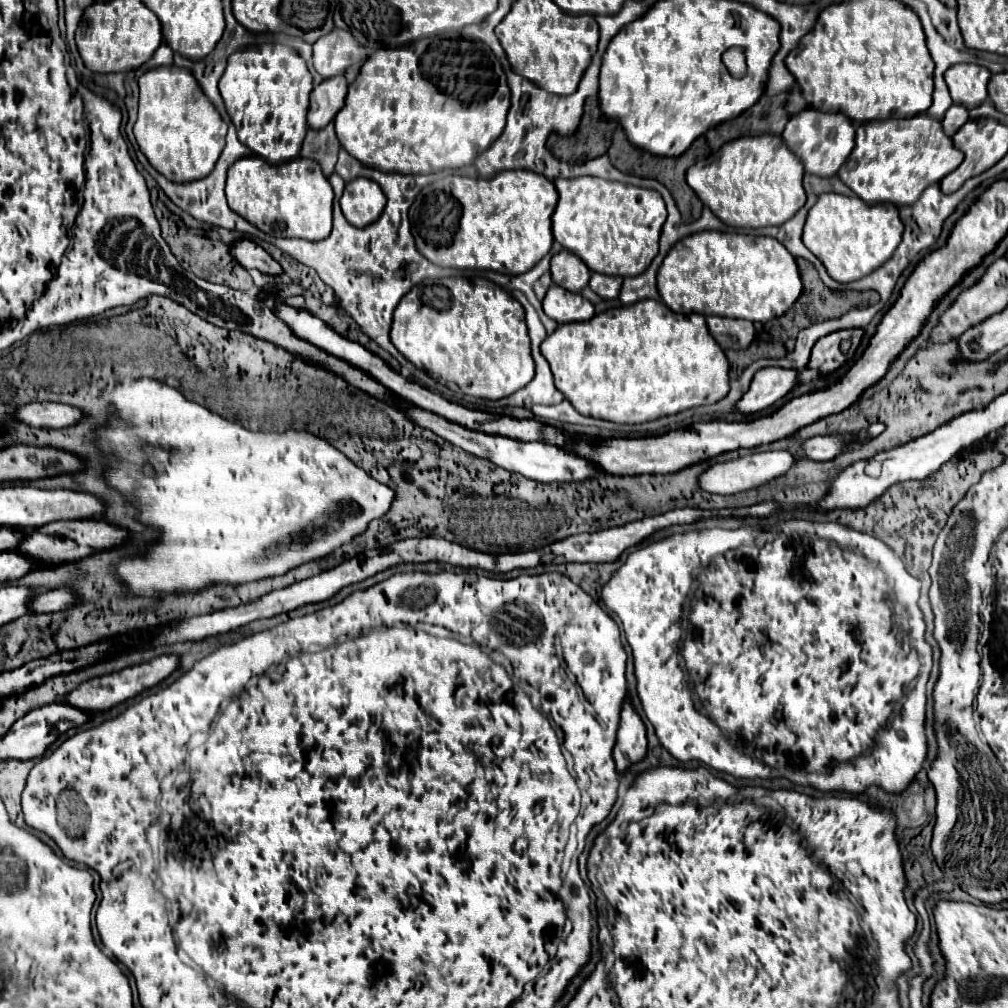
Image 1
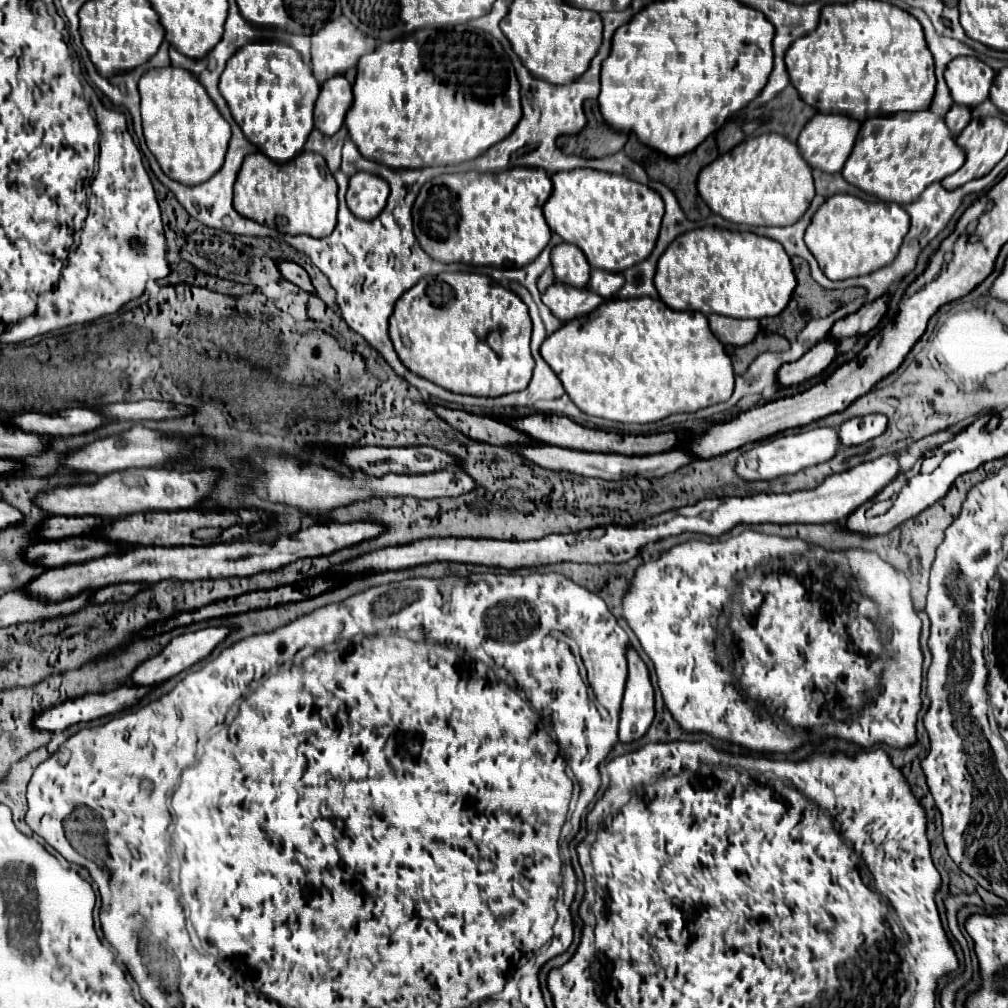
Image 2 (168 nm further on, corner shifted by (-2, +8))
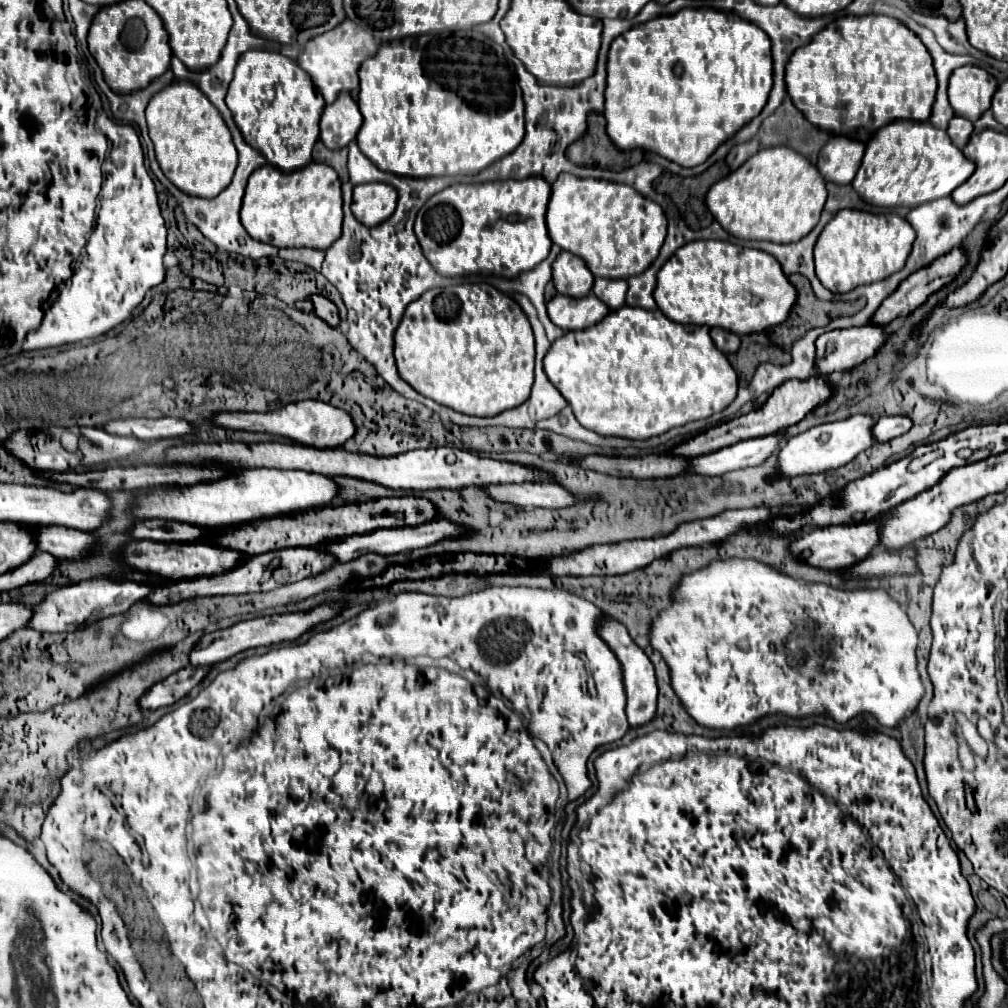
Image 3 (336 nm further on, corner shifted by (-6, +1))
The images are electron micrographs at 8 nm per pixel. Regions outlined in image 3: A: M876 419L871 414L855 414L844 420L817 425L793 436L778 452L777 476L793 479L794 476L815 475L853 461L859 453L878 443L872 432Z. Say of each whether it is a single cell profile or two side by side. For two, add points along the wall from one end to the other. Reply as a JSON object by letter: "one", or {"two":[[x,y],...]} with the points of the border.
{"A":"one"}

